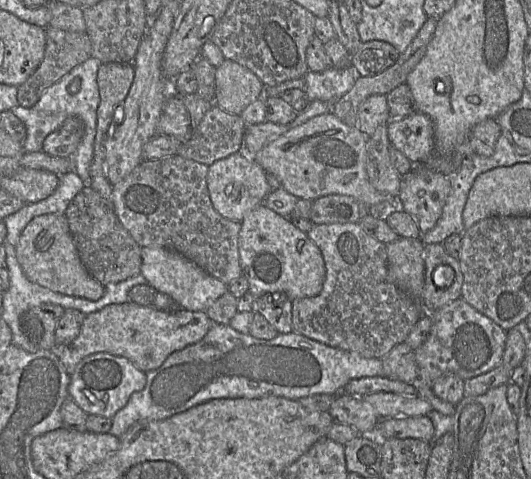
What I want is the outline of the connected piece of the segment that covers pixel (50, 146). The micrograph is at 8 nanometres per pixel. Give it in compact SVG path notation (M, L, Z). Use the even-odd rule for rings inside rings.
M68 117L58 130L45 138L42 152L53 157L72 157L82 140L84 132L85 125L81 118Z

